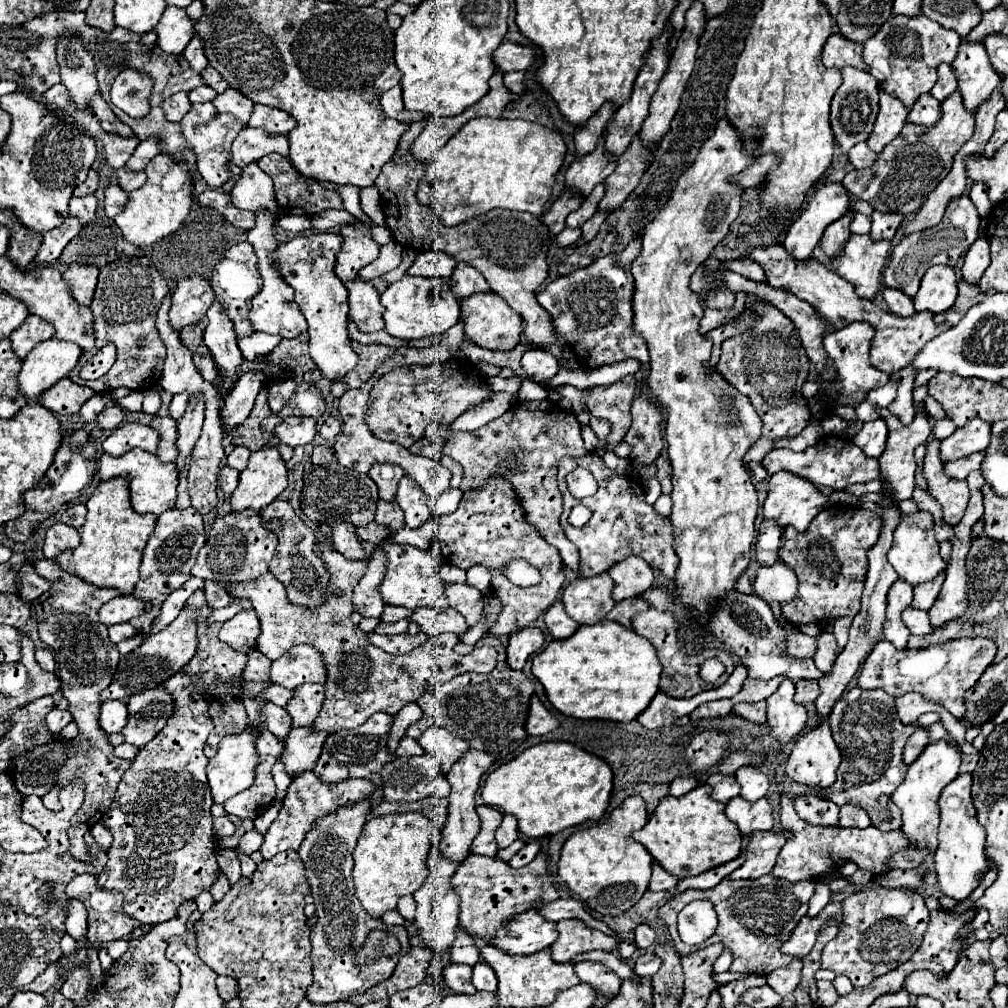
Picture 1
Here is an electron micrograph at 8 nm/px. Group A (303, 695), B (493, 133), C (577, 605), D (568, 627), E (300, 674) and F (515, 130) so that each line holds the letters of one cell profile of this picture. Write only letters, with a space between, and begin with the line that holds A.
A
B F
C
D
E

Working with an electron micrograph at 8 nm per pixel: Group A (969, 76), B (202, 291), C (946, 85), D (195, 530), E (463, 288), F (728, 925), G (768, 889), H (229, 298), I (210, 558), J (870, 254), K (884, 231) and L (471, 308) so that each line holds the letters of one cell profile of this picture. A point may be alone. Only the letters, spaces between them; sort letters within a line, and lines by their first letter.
A
B
C
D
E
F G
H
I
J
K
L

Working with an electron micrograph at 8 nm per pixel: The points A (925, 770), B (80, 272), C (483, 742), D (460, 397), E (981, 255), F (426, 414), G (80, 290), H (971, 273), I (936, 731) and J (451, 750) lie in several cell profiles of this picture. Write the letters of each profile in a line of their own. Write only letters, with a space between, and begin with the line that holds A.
A
B G
C
D F
E H
I
J

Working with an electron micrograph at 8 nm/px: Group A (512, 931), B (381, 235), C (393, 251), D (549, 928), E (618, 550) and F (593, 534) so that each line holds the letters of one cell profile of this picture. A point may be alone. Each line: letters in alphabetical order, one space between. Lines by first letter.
A D
B
C
E F

